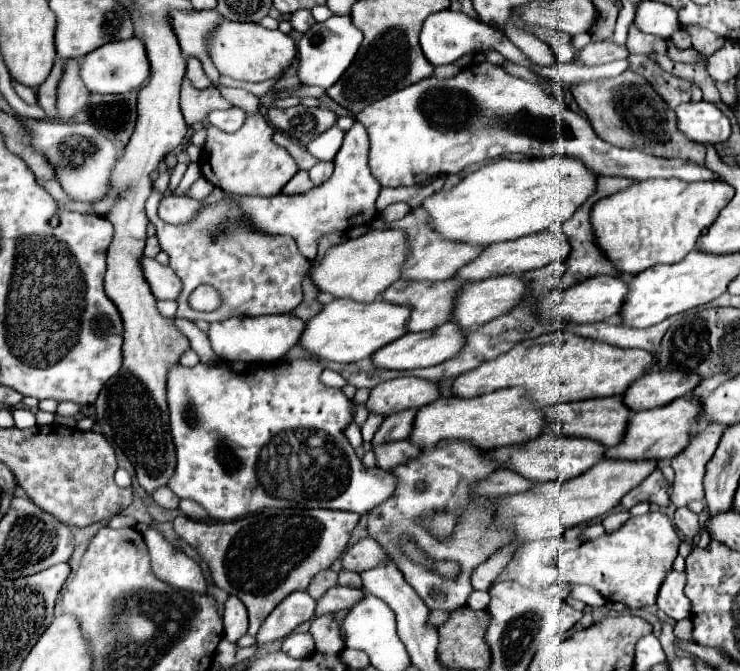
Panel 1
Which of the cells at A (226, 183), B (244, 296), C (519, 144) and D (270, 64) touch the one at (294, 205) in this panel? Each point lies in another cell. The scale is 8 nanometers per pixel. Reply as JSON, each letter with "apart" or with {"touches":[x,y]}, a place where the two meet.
{"A":{"touches":[246,194]},"B":{"touches":[243,218]},"C":{"touches":[368,153]},"D":"apart"}

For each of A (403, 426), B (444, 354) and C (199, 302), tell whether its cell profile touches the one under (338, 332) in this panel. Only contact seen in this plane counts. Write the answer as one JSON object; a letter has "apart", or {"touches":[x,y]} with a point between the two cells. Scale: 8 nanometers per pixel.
{"A":"apart","B":{"touches":[389,343]},"C":"apart"}

